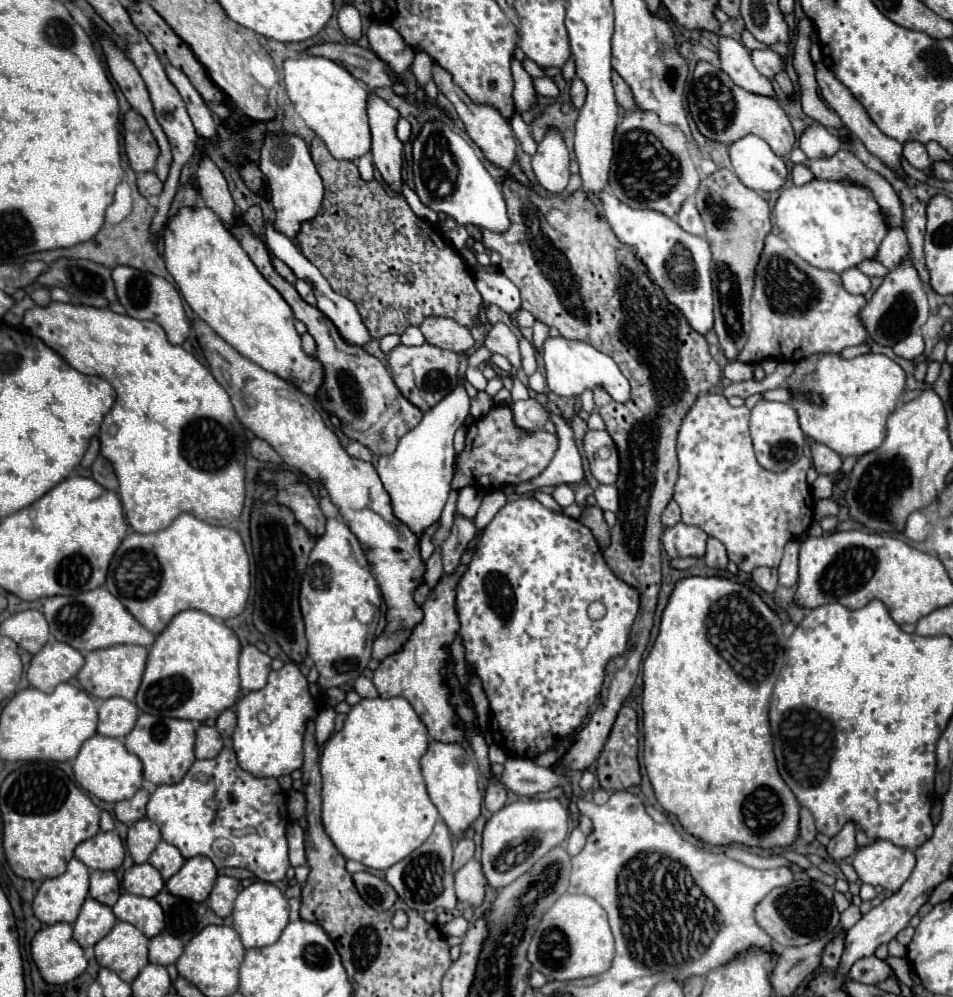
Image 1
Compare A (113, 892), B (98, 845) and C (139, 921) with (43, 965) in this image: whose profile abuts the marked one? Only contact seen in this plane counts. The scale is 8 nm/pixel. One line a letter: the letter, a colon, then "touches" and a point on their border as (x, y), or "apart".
A: apart
B: apart
C: apart

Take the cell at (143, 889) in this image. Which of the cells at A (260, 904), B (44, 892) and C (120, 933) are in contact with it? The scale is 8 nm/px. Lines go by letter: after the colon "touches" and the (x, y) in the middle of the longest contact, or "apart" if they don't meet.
A: apart
B: apart
C: apart

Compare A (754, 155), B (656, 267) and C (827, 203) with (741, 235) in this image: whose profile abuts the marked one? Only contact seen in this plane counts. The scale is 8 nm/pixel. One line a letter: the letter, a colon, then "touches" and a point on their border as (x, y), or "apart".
A: touches (742, 182)
B: touches (711, 282)
C: touches (771, 223)

